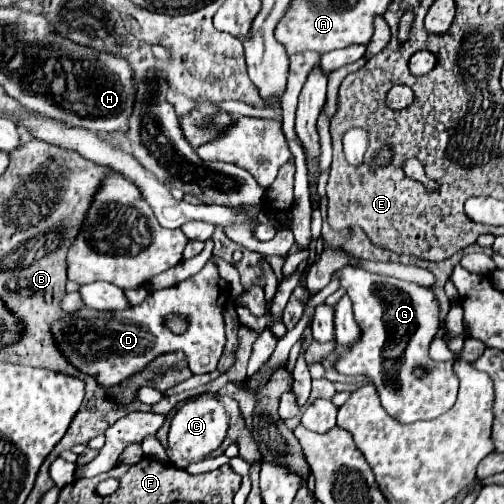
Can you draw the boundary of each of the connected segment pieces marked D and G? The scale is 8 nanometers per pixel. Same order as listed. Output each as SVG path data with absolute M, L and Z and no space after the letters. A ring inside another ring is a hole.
M208 261L200 273L188 277L172 287L152 291L140 305L122 311L96 311L82 307L74 313L64 315L52 323L52 335L60 347L60 353L84 375L91 375L106 388L112 387L138 373L148 361L160 353L184 351L192 373L214 371L224 351L226 331L222 307L226 301L229 284L218 275L218 267ZM182 313L190 325L184 335L174 335L162 325L164 315Z
M348 267L336 273L340 279L340 285L346 287L348 297L352 299L354 307L354 319L358 327L362 329L362 335L356 343L352 343L338 359L334 361L334 367L340 375L364 375L368 381L376 387L382 409L400 423L416 423L422 419L436 419L442 413L446 413L458 393L458 377L452 369L452 363L438 363L428 357L428 347L432 339L436 337L440 329L440 305L432 289L420 287L412 281L402 281L396 277L376 275L370 271L364 271L360 267ZM414 369L424 369L424 375L414 375Z

